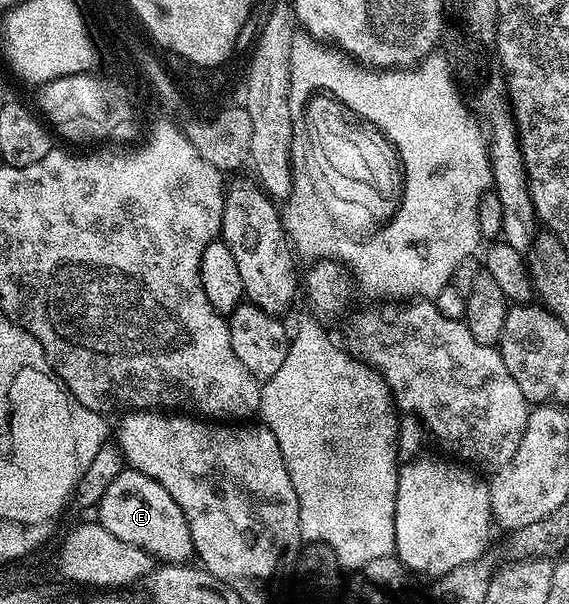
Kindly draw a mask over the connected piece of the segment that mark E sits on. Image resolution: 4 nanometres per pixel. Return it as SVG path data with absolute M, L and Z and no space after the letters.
M125 470L110 482L106 494L102 494L98 505L98 522L114 538L122 538L122 542L130 542L130 546L138 546L146 550L157 561L170 564L182 564L193 559L190 526L186 522L186 514L182 514L182 506L166 494L154 478L146 478L146 474Z

